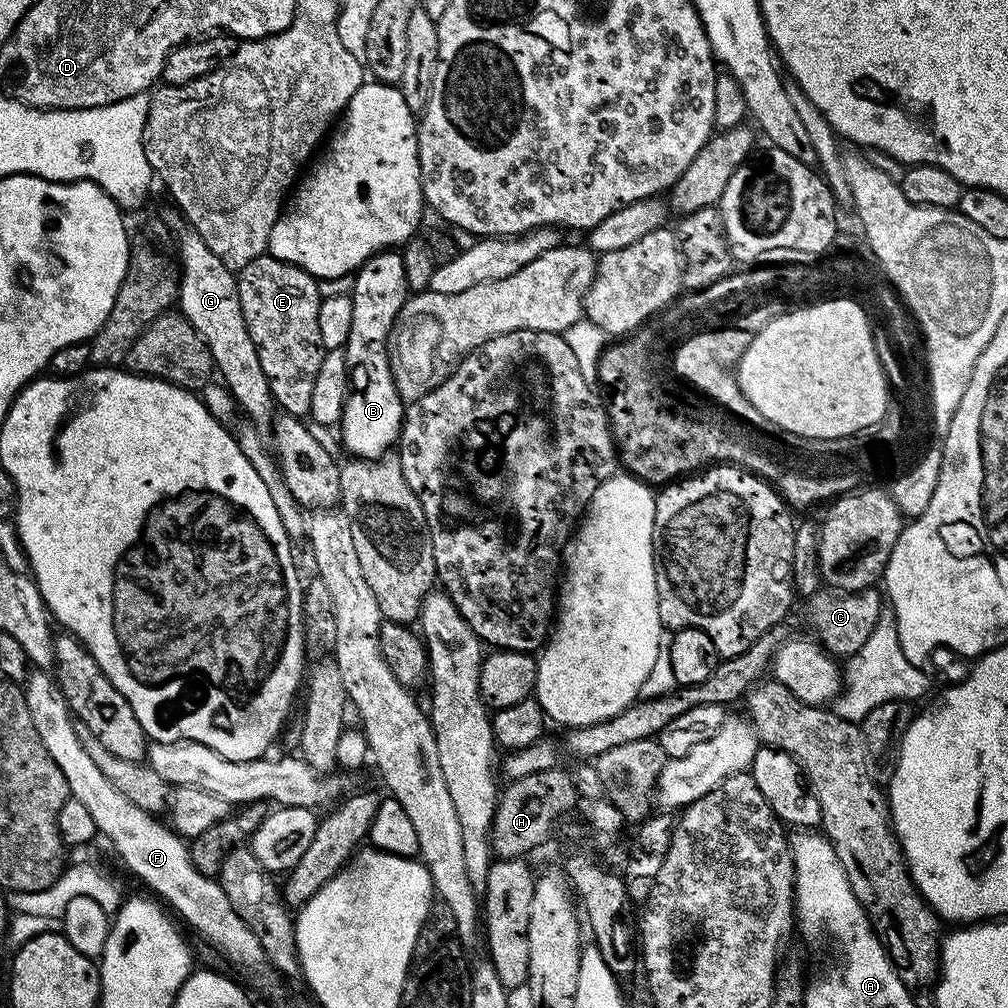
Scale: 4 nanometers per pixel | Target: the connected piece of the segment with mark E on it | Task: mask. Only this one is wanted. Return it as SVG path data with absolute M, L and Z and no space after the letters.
M265 254L239 269L236 285L238 302L242 302L242 318L246 318L246 330L254 338L258 362L262 362L262 374L266 374L277 409L289 416L307 417L314 378L318 378L318 366L322 366L326 351L318 330L318 306L322 297L316 277L290 262Z

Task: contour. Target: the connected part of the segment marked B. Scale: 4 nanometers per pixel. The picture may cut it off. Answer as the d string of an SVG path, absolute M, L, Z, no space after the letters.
M385 250L371 256L355 273L356 284L351 297L354 306L354 322L350 322L350 338L344 343L344 357L350 373L350 391L344 403L344 413L338 425L338 440L352 458L377 460L389 451L388 448L400 438L400 428L404 424L405 401L400 399L392 377L392 363L388 357L388 335L392 333L392 323L400 312L400 307L410 293L406 282L406 270L402 270L402 258L396 250Z

